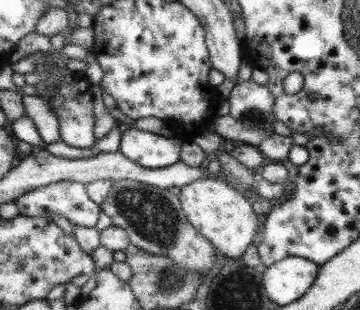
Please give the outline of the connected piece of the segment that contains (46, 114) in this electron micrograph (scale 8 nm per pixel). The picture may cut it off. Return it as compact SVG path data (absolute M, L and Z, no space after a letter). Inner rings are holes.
M21 94L24 114L32 119L42 143L59 141L56 115L48 108L48 103L40 97Z

